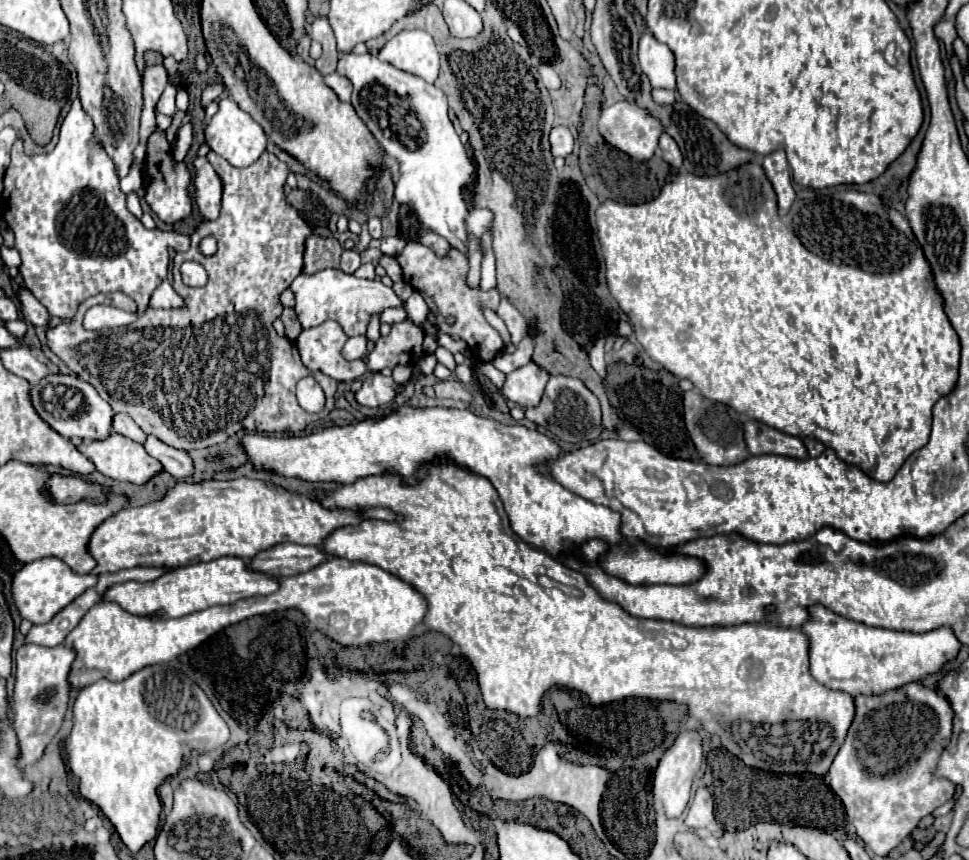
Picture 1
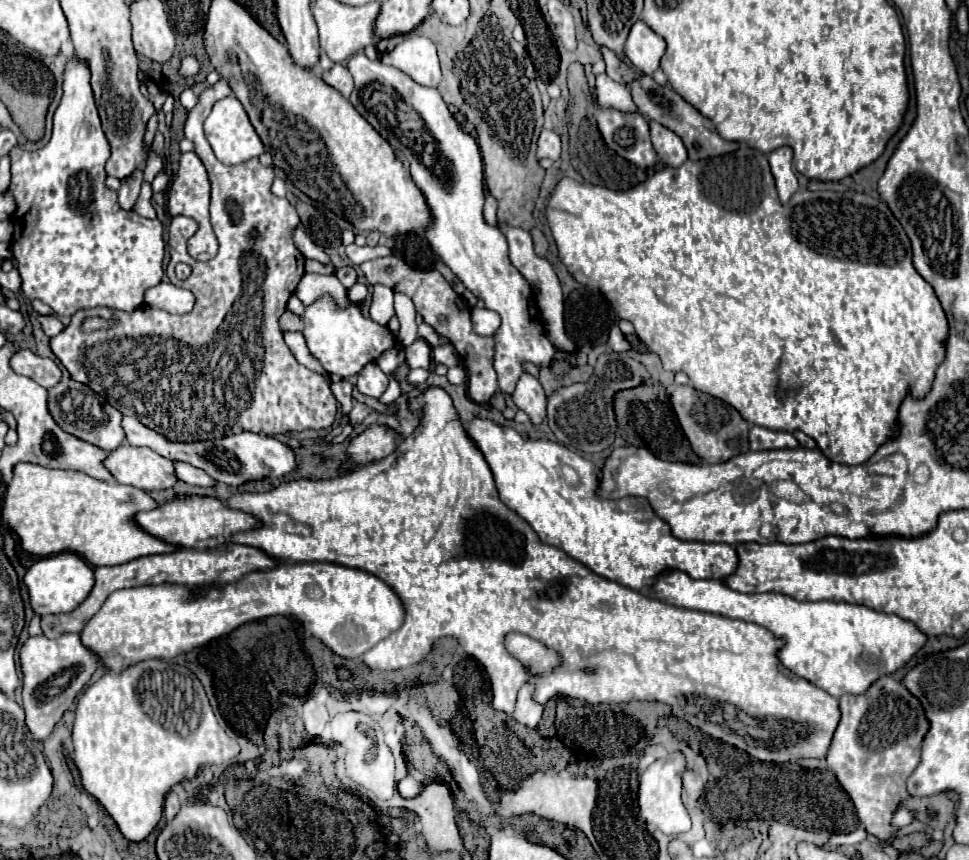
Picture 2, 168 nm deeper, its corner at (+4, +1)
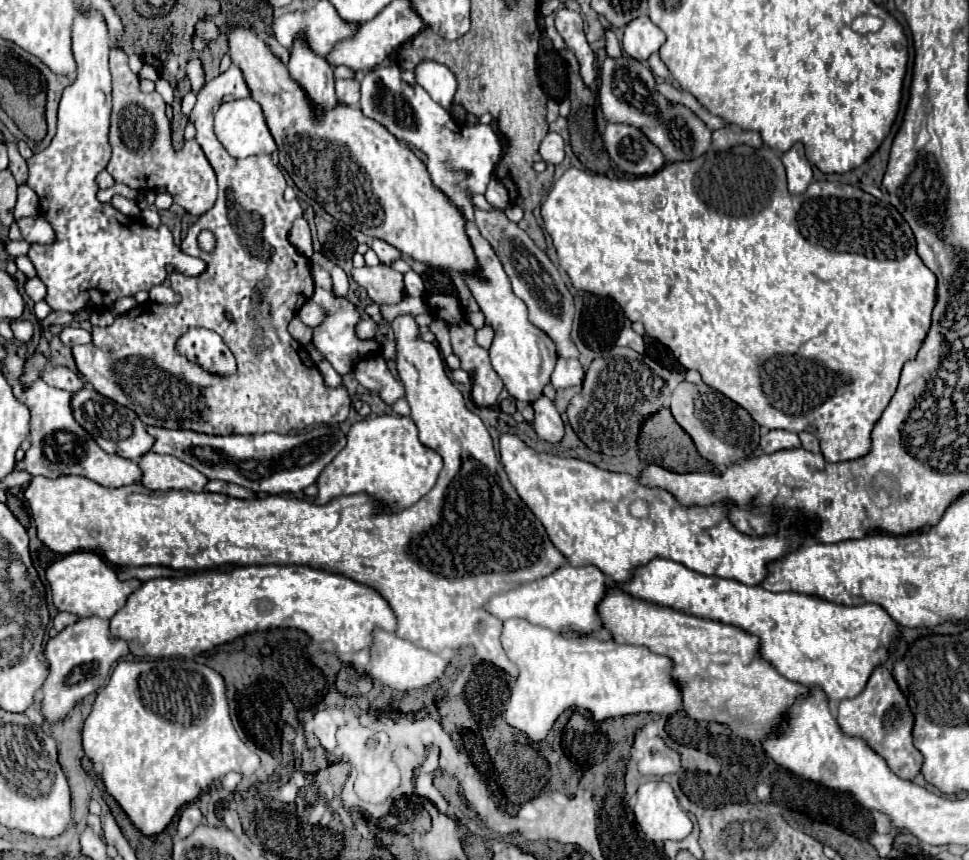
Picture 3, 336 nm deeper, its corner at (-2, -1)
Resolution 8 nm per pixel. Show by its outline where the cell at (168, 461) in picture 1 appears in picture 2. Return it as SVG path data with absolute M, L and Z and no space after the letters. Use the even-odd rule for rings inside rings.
M172 461L174 465L174 471L176 471L176 477L188 485L202 485L202 487L210 487L214 485L216 481L212 477L208 477L202 469L196 469L184 461Z

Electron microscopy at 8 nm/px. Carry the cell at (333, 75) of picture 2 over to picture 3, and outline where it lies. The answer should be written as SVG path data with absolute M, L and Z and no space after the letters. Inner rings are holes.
M338 79L336 97L342 105L358 105L360 101L360 83L358 79Z

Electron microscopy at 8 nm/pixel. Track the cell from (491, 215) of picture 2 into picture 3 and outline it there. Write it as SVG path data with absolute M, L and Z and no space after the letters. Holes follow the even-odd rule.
M492 177L492 181L488 183L488 189L484 193L484 197L488 199L490 205L496 205L496 207L502 207L506 209L510 205L510 199L508 199L508 191L504 187L504 183L496 177Z

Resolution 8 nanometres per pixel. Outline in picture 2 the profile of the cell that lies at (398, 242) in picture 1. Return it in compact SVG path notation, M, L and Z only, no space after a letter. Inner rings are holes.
M352 243L352 245L345 247L345 253L348 255L348 259L352 261L352 265L360 265L360 263L364 263L364 261L368 261L368 259L386 257L386 255L390 255L392 251L390 251L388 247L382 247L382 245L376 245L376 247L368 247L368 245L358 247L358 245Z

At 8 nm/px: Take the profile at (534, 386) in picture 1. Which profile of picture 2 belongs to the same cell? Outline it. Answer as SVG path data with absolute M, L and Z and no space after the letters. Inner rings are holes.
M522 373L512 393L512 399L518 409L528 413L534 425L538 425L546 417L546 395L538 377L530 373Z

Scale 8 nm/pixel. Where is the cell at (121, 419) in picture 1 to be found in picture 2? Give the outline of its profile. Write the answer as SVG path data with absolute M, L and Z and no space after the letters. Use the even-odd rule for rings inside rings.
M132 415L122 417L122 429L124 429L128 445L150 447L152 451L160 453L162 457L186 461L198 469L204 469L212 479L222 481L226 485L242 485L250 479L262 479L262 477L282 477L296 467L294 453L286 445L282 445L280 441L276 441L272 437L256 435L256 433L248 433L248 431L238 433L238 435L230 435L224 439L216 439L216 441L174 443L174 441L168 441L164 435L148 429Z

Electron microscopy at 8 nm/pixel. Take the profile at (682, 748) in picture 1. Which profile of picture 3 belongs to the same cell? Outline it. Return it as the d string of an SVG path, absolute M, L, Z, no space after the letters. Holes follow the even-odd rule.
M666 781L642 783L636 791L634 801L630 801L630 807L636 815L636 821L638 821L640 829L654 843L656 841L682 841L692 833L692 821L686 815L686 811L682 811L682 807L678 805L676 795L674 795L670 783L666 783Z

